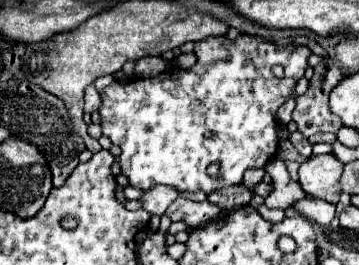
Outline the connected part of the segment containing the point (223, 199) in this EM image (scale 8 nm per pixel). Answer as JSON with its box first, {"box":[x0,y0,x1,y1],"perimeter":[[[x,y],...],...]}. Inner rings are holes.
{"box":[208,186,252,210],"perimeter":[[[232,186],[230,188],[230,192],[216,192],[216,194],[210,194],[208,196],[208,200],[210,202],[214,202],[216,206],[224,206],[224,208],[228,208],[228,210],[234,210],[234,206],[236,208],[240,208],[240,206],[246,206],[246,204],[250,204],[250,200],[252,200],[252,192],[246,188],[246,186]]]}

